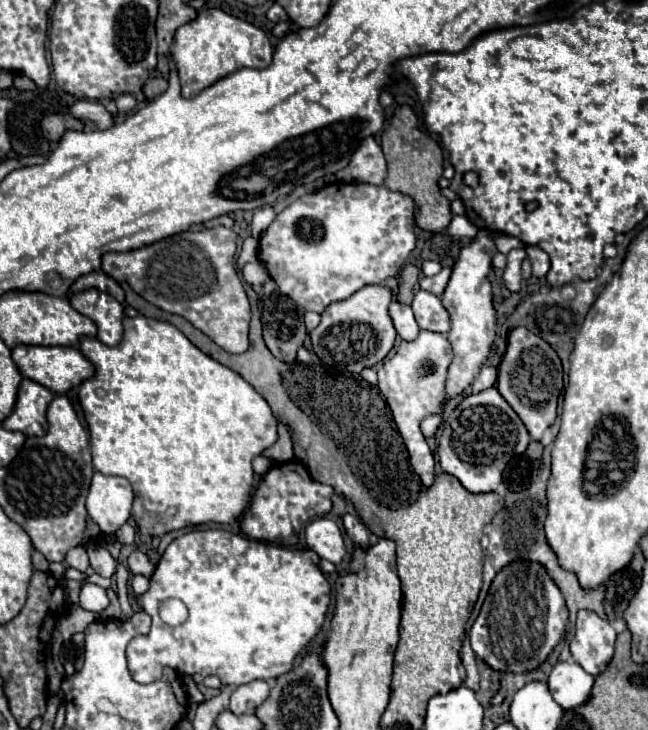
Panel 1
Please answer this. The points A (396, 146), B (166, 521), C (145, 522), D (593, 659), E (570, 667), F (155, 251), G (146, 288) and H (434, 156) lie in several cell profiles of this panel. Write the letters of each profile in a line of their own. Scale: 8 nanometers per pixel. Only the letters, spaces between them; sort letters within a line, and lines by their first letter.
A H
B C
D
E
F G

